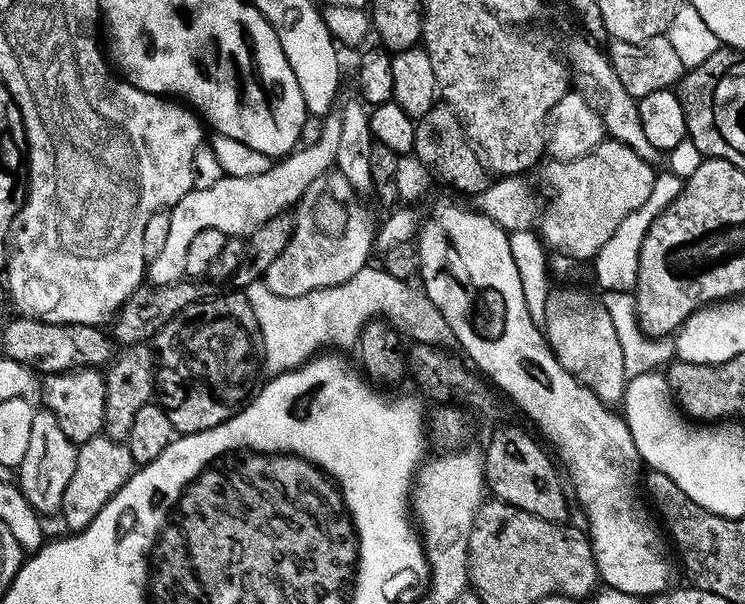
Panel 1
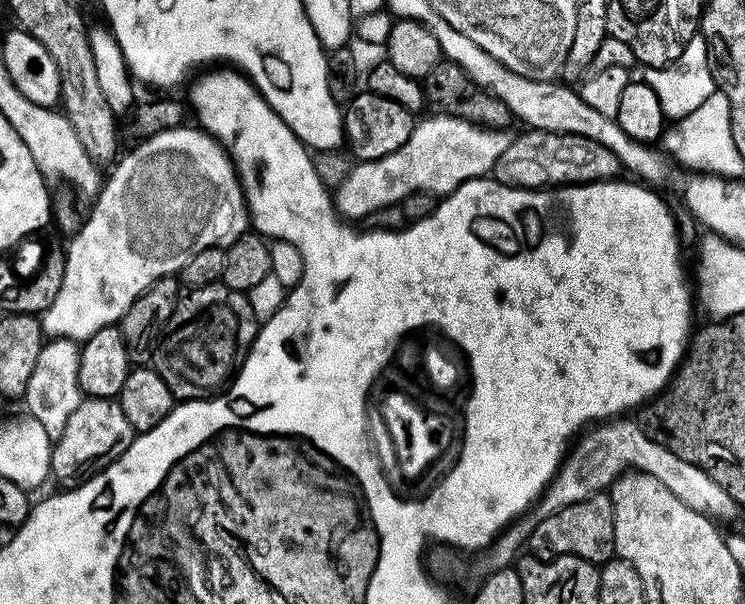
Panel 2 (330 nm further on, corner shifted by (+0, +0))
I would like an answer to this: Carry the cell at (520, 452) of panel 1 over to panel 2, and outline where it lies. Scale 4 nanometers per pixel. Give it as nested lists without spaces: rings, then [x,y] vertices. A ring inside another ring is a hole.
[[[601,494],[574,506],[566,506],[550,514],[550,518],[538,522],[538,526],[534,526],[528,535],[526,548],[531,555],[539,556],[541,560],[551,560],[553,556],[577,556],[602,566],[607,560],[613,559],[615,546],[612,497]]]

